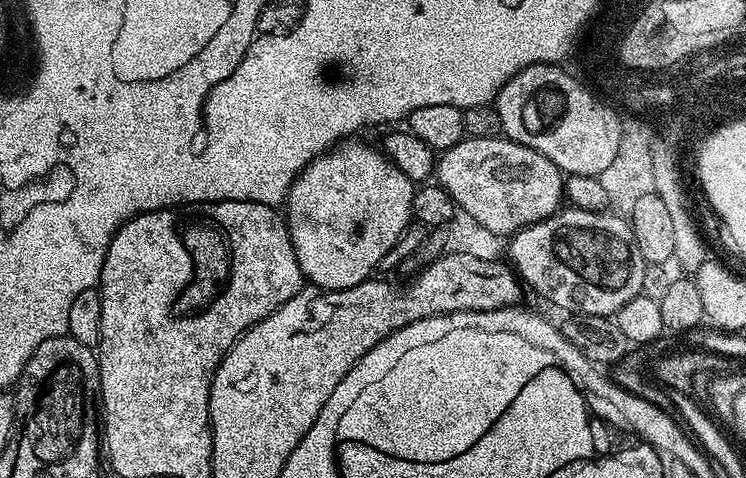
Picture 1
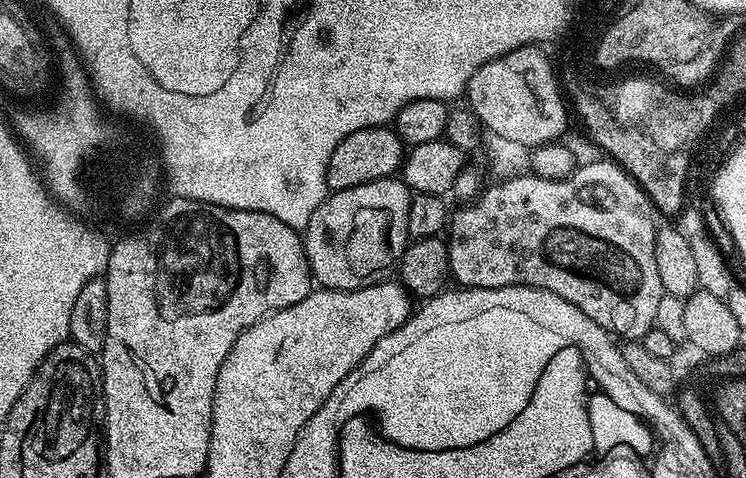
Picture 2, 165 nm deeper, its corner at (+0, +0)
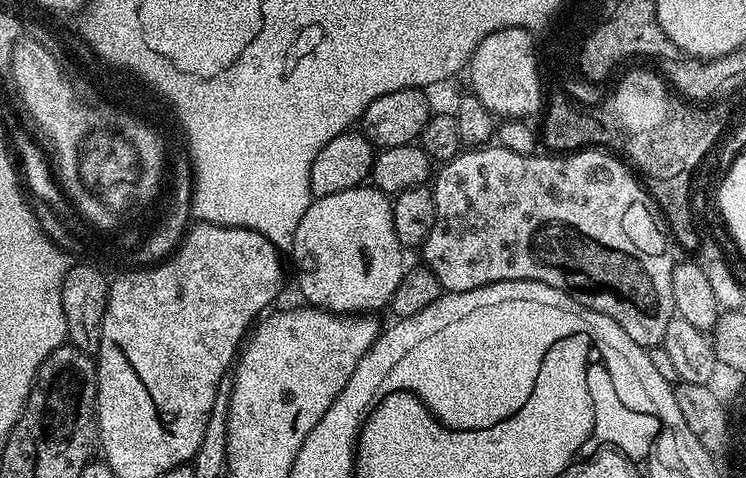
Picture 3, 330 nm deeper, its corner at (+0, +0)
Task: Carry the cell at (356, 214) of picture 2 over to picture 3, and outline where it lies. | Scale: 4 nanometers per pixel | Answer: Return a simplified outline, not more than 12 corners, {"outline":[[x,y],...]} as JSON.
{"outline":[[375,186],[315,197],[292,239],[311,307],[384,308],[406,271]]}

